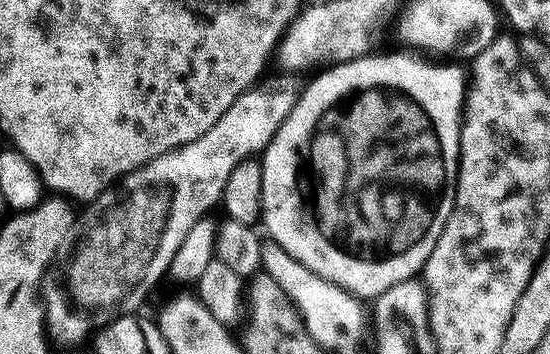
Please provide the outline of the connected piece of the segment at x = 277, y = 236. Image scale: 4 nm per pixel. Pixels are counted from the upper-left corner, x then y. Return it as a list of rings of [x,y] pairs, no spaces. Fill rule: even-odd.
[[[389,52],[386,56],[373,56],[374,54],[366,54],[357,60],[347,60],[344,62],[334,63],[333,68],[329,68],[326,72],[321,72],[306,88],[298,95],[295,106],[287,114],[287,118],[279,126],[279,130],[271,138],[271,142],[263,151],[260,157],[261,173],[263,174],[263,190],[261,191],[261,220],[265,228],[270,232],[272,243],[278,244],[294,257],[297,262],[303,266],[309,267],[315,274],[322,276],[323,279],[329,280],[331,283],[337,284],[344,288],[346,292],[350,292],[357,298],[376,298],[379,294],[383,294],[391,286],[395,286],[395,282],[403,282],[404,280],[412,280],[424,269],[427,258],[431,254],[431,250],[435,250],[435,242],[439,242],[439,234],[443,234],[443,226],[447,222],[447,218],[453,209],[453,199],[455,198],[455,190],[457,189],[457,159],[461,156],[461,121],[463,119],[463,109],[467,97],[467,72],[455,65],[449,64],[453,62],[437,62],[441,64],[432,64],[429,60],[420,60],[420,55],[405,52]]]

